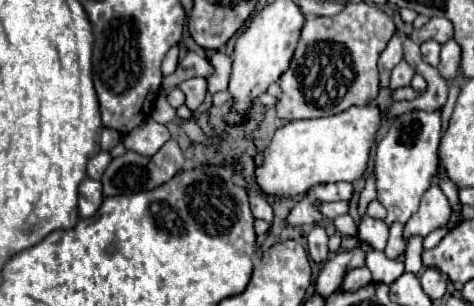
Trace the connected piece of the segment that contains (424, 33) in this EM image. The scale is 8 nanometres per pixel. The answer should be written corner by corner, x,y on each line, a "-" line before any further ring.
432,17
424,27
414,29
412,35
410,35
410,39
414,43
418,43
418,45
424,43
424,41
428,41
428,39
444,43
444,41
452,39
452,35
454,35
454,27
452,27
452,23
446,17

